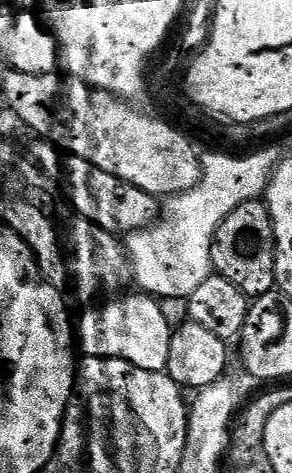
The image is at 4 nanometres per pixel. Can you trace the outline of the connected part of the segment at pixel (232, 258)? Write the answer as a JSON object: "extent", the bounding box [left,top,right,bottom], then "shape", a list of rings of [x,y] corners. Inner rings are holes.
{"extent":[212,198,276,283],"shape":[[[259,198],[246,200],[218,225],[212,243],[212,259],[213,272],[231,283],[232,277],[256,279],[266,273],[262,267],[266,269],[268,263],[276,263],[276,238],[267,202]]]}

